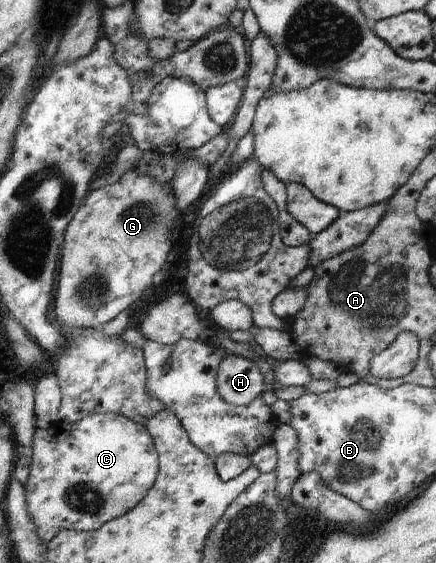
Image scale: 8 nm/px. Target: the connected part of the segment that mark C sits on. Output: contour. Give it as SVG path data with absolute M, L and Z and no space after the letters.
M117 413L90 414L65 426L56 423L47 429L37 427L31 452L29 478L24 484L25 504L43 544L49 544L63 529L94 531L107 521L127 514L145 498L159 472L158 454L148 428Z

